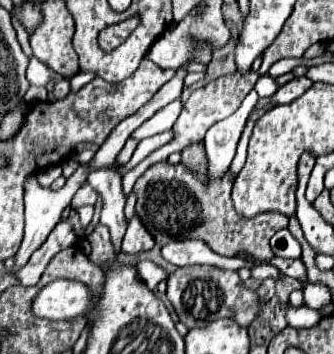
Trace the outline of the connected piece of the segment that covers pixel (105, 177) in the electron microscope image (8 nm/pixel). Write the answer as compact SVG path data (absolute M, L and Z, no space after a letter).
M117 164L93 170L87 182L101 198L101 218L99 222L111 230L111 244L115 254L121 252L121 240L127 228L127 220L123 216L125 208L125 192L121 186L121 176L115 172Z

